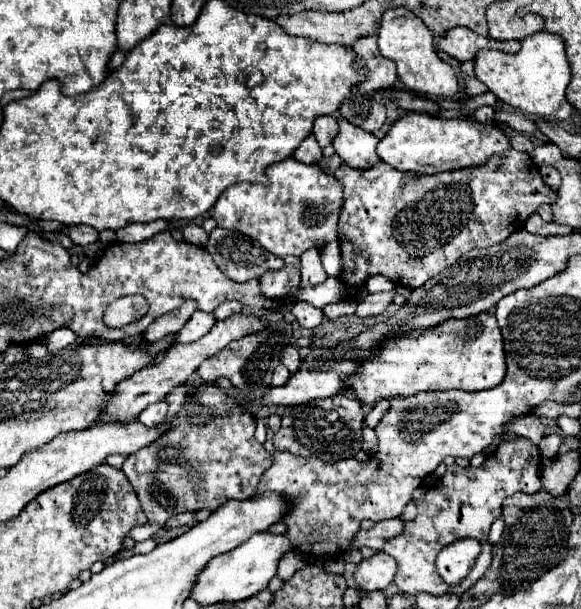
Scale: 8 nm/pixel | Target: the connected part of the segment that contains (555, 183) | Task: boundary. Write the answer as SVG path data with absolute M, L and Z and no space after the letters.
M540 166L540 176L546 182L546 186L550 186L552 190L560 188L560 172L552 166Z

